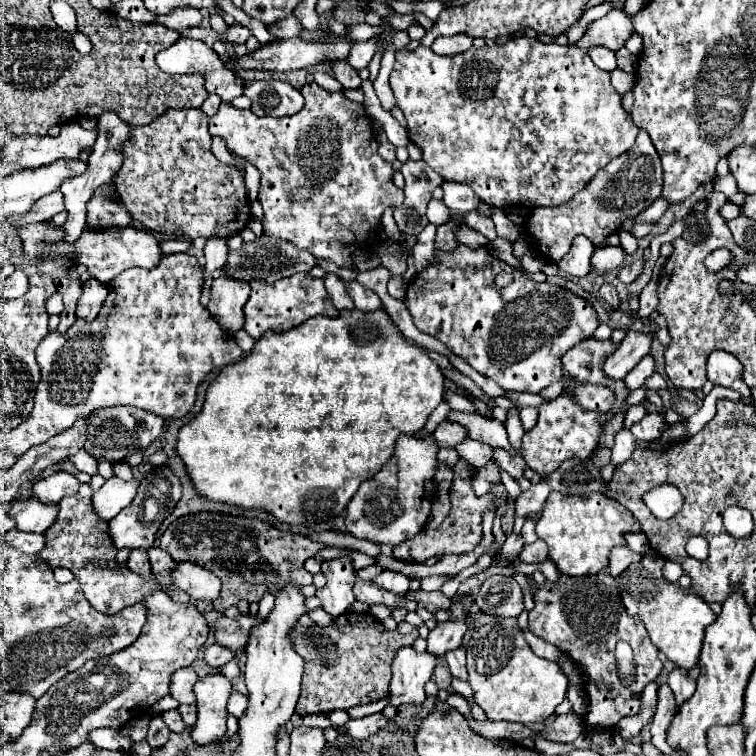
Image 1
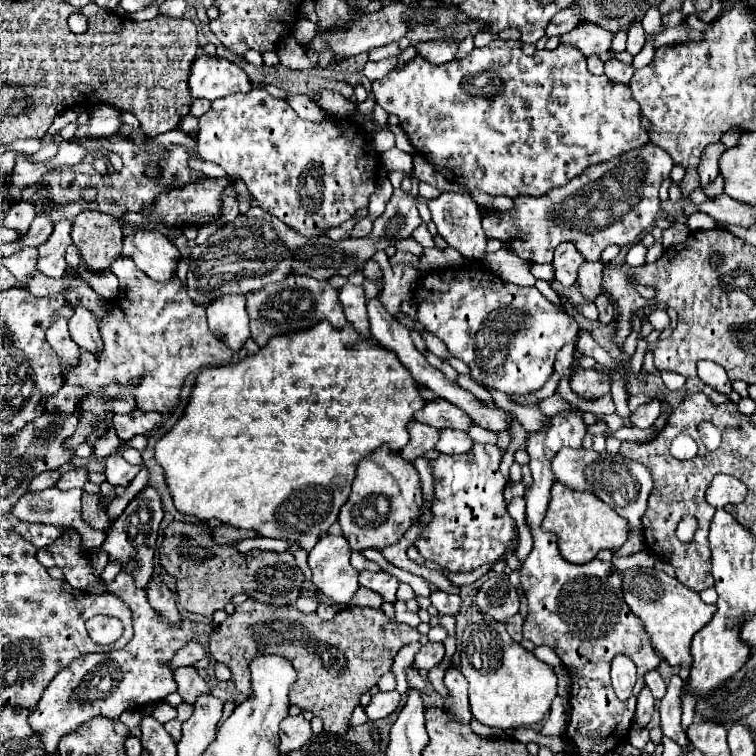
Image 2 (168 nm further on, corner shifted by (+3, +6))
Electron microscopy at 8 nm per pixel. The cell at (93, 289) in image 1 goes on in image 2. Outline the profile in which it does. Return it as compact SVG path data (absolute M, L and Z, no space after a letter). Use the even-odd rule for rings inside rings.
M76 307L76 313L70 319L68 327L70 327L70 337L74 339L74 343L80 349L86 349L92 353L102 353L102 337L100 337L98 325L94 321L94 315L88 309Z

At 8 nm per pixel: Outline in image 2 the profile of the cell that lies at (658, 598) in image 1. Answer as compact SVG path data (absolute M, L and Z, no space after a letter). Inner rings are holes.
M628 569L622 573L622 591L630 611L644 621L644 627L650 635L650 641L656 653L666 659L672 667L692 665L690 641L692 637L712 619L714 605L706 605L700 595L684 587L676 577L666 575L658 569Z

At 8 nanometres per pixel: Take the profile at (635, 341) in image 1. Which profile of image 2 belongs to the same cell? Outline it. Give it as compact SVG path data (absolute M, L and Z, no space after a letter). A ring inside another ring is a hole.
M588 369L570 375L570 389L586 401L594 401L610 393L610 381L606 381L604 373Z

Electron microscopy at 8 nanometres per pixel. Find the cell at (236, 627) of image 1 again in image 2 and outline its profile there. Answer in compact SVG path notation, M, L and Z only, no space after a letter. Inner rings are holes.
M246 599L236 607L234 615L220 623L210 635L210 655L230 667L236 689L250 697L250 661L258 655L280 655L286 657L296 669L296 683L290 689L290 703L312 711L324 721L326 733L346 733L350 729L350 715L360 703L360 697L370 691L384 673L390 671L394 657L402 645L418 641L420 633L414 627L402 625L384 615L384 611L372 607L352 607L340 611L332 621L322 621L316 613L302 613L296 607L268 607L254 599Z

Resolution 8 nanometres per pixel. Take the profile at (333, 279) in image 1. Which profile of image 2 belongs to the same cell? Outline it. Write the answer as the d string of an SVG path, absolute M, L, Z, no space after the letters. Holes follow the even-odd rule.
M346 283L340 289L340 301L344 305L344 313L350 321L350 325L362 333L362 337L372 339L370 333L370 323L368 323L368 313L366 313L366 299L364 299L364 289L356 287L352 283Z

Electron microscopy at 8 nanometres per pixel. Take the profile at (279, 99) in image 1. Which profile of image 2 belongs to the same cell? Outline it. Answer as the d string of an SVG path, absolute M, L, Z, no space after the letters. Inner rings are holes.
M290 95L288 97L288 105L306 121L326 121L326 113L312 101L310 95Z

